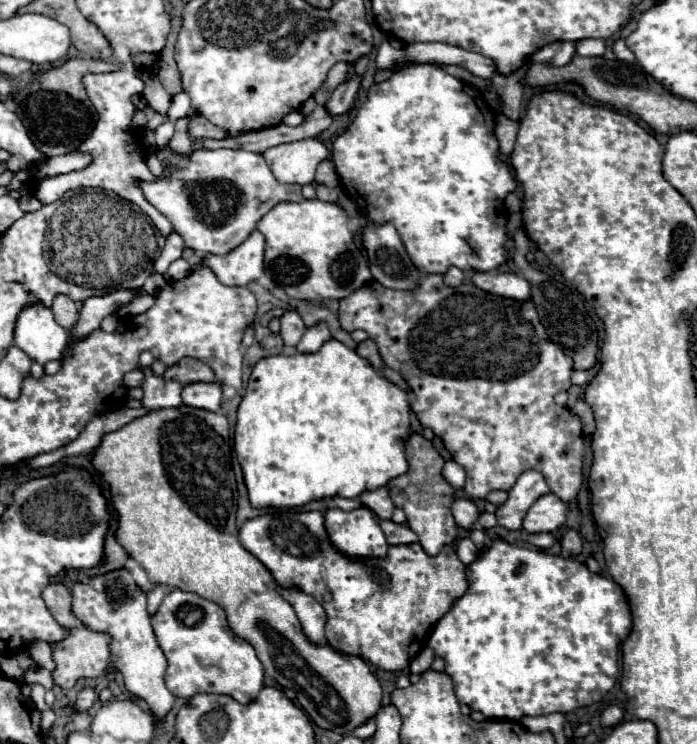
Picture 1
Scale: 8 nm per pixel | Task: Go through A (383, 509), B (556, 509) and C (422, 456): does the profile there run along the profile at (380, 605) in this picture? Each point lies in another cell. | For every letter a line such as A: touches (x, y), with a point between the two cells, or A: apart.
A: apart
B: apart
C: touches (436, 553)

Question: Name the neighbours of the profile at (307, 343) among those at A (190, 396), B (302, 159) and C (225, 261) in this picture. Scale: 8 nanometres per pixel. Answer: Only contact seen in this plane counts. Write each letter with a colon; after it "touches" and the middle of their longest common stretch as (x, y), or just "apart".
A: apart
B: apart
C: apart

